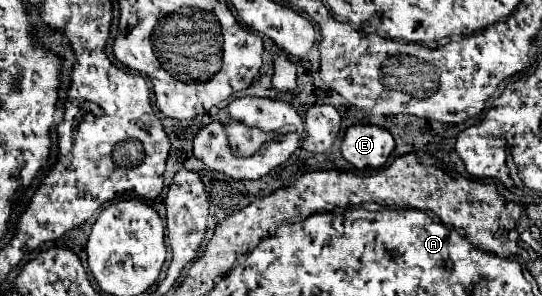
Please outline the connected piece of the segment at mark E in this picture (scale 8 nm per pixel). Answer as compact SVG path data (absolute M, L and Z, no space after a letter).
M352 125L344 133L342 155L356 169L378 169L394 149L392 135L376 125Z

